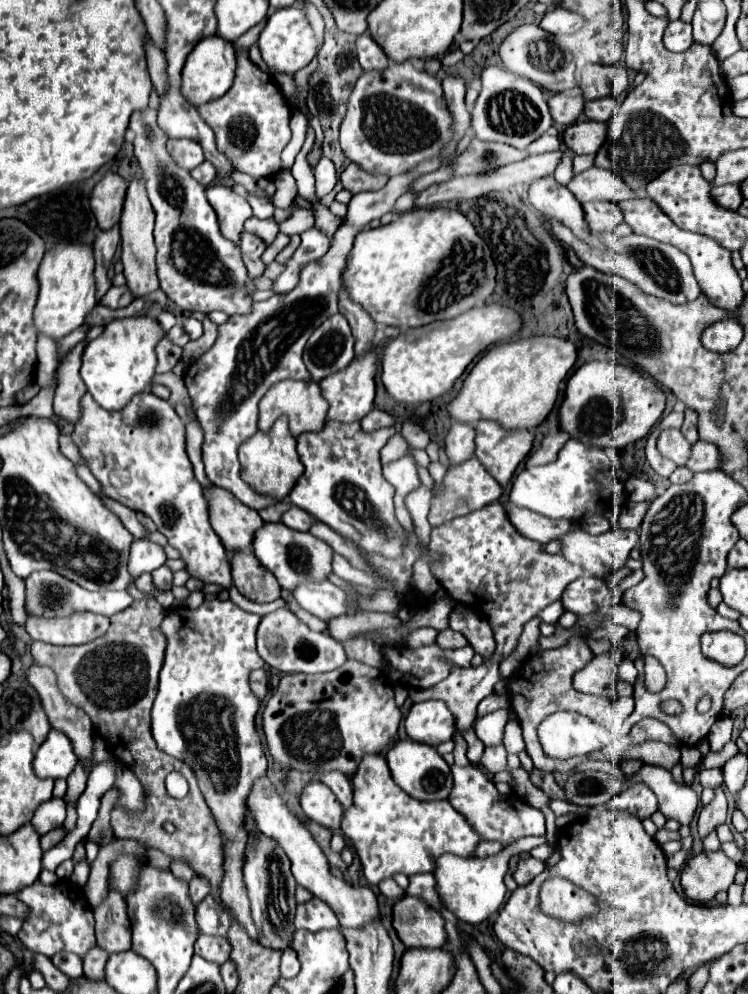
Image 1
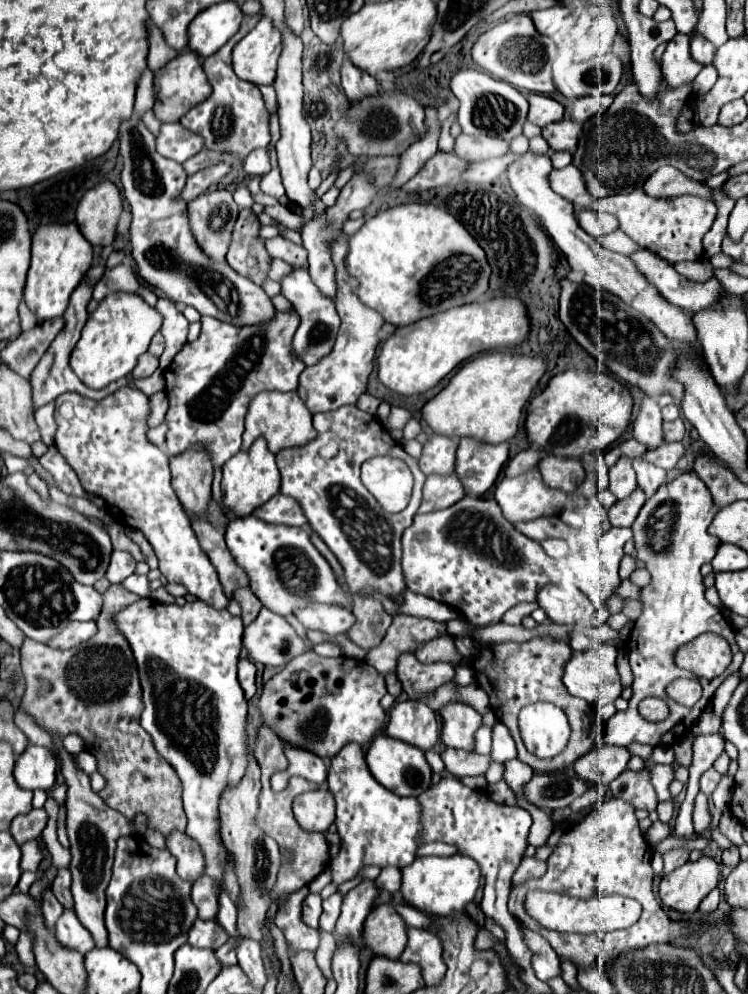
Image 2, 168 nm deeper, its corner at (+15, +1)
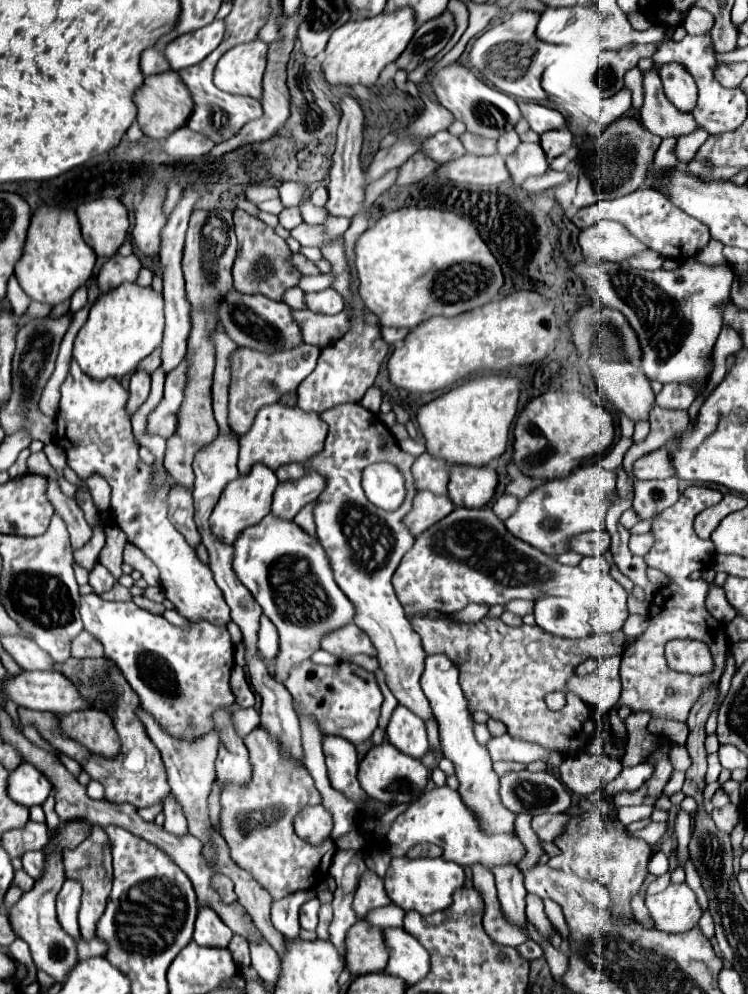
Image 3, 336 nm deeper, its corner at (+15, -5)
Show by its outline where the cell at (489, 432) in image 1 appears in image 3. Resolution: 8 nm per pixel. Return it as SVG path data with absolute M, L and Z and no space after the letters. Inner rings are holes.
M449 467L449 499L455 507L479 509L489 503L497 487L497 473L491 467Z

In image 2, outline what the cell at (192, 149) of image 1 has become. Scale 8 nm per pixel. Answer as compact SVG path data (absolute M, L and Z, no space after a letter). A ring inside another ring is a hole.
M163 123L159 137L157 137L157 151L173 159L177 163L185 163L189 157L199 153L203 149L201 135L193 135L191 131L185 131L181 123Z

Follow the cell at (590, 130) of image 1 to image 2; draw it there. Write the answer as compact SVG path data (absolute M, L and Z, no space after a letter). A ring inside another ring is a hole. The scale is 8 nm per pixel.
M565 119L543 127L543 137L549 143L551 151L575 151L579 133L581 133L581 125Z

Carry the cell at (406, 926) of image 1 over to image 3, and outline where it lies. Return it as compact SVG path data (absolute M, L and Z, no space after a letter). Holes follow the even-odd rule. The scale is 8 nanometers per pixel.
M357 921L345 937L345 969L351 975L383 971L387 965L383 933L365 921Z

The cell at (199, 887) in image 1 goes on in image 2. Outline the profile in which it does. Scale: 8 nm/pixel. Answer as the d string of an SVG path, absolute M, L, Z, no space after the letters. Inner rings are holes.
M169 835L167 849L177 859L177 873L183 881L195 883L203 875L205 859L201 859L201 849L189 835Z

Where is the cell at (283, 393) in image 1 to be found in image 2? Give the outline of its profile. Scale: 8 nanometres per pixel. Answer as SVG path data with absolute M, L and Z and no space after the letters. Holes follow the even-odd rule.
M261 391L253 397L253 401L249 403L249 411L245 417L245 433L243 433L243 447L241 449L249 449L251 443L257 437L265 437L267 439L267 447L277 453L281 447L299 447L309 443L309 439L315 439L317 431L311 425L311 411L307 409L305 401L299 397L297 391L291 393L281 393L281 391Z

